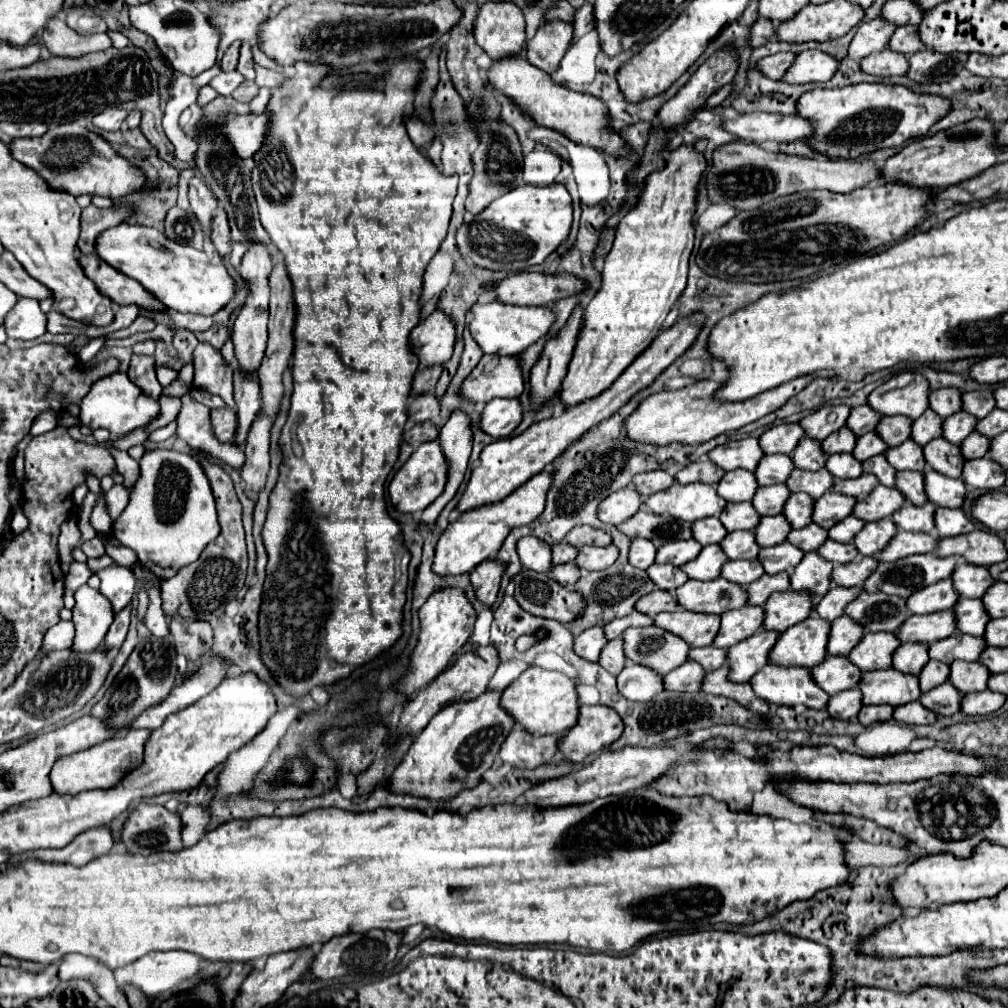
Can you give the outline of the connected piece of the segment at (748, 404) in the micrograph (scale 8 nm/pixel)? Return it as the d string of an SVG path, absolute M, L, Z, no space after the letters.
M802 376L788 384L772 388L764 394L758 394L750 400L744 400L744 402L720 402L714 396L714 392L720 388L720 382L698 380L680 390L662 390L658 394L644 398L640 402L640 406L624 420L624 430L626 430L628 438L642 442L642 444L656 444L656 446L666 446L672 442L702 444L718 434L738 430L750 422L778 410L780 406L784 406L788 402L788 398L798 394L808 382L810 382L810 376Z

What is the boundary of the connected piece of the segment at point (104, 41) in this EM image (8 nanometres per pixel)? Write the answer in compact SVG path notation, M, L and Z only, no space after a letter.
M62 16L54 18L44 34L42 34L44 46L52 52L52 56L70 56L70 58L80 58L84 54L96 52L96 50L106 50L112 46L108 34L92 34L92 36L80 36L68 24L64 22Z

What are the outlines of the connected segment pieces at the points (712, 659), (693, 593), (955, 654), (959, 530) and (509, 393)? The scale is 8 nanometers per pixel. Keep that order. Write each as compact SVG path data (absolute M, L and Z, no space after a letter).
M704 646L704 648L692 648L688 652L688 658L698 662L706 672L712 672L720 668L726 662L726 650L720 650L716 646Z
M716 578L710 582L688 580L676 590L676 602L680 608L702 614L722 614L746 604L746 592L742 586Z
M952 634L948 640L938 640L936 644L928 646L928 656L932 660L940 660L944 664L952 664L954 660L978 660L980 652L984 650L984 640L968 634Z
M936 508L936 528L934 534L940 538L948 536L958 536L974 530L972 518L968 518L962 510L952 510L952 508Z
M482 356L478 366L462 382L460 398L472 404L494 398L518 398L524 390L524 378L518 360L512 356Z

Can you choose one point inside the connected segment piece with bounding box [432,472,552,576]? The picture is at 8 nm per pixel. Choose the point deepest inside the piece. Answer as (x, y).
(475, 536)

